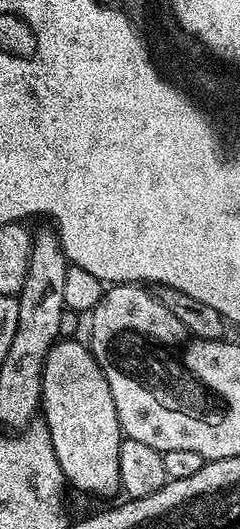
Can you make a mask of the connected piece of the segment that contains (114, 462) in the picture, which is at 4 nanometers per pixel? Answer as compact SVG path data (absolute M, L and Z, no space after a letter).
M54 343L45 358L45 372L41 378L41 407L44 421L51 433L51 441L55 445L55 457L59 457L59 465L66 480L72 484L74 482L89 495L113 495L116 491L120 492L123 432L119 413L115 409L107 377L86 344L84 347L81 343Z

